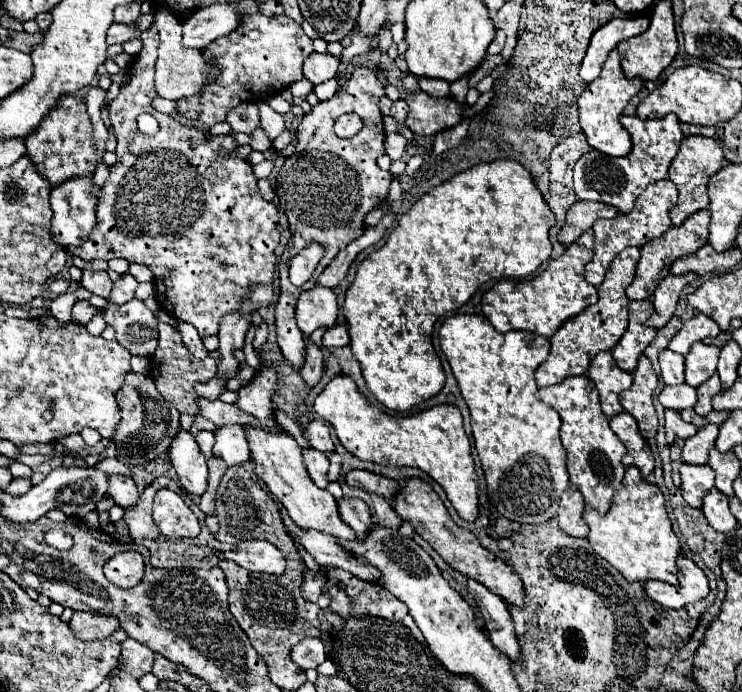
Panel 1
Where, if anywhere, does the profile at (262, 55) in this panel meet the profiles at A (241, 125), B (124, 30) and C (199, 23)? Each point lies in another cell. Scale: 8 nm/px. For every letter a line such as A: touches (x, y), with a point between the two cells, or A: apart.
A: touches (239, 104)
B: apart
C: touches (226, 34)

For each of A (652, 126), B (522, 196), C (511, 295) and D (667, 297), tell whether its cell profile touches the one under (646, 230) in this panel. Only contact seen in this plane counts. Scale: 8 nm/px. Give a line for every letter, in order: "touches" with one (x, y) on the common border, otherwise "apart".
A: touches (635, 198)
B: apart
C: touches (589, 262)
D: apart

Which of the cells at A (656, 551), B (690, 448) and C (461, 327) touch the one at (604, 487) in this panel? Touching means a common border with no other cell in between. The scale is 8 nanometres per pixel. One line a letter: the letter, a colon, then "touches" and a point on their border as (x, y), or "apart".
A: touches (611, 497)
B: apart
C: touches (559, 432)

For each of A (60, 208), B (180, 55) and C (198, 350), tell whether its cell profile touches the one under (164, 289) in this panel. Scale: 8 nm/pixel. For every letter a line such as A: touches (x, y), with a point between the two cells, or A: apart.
A: touches (95, 223)
B: touches (154, 72)
C: touches (193, 326)

